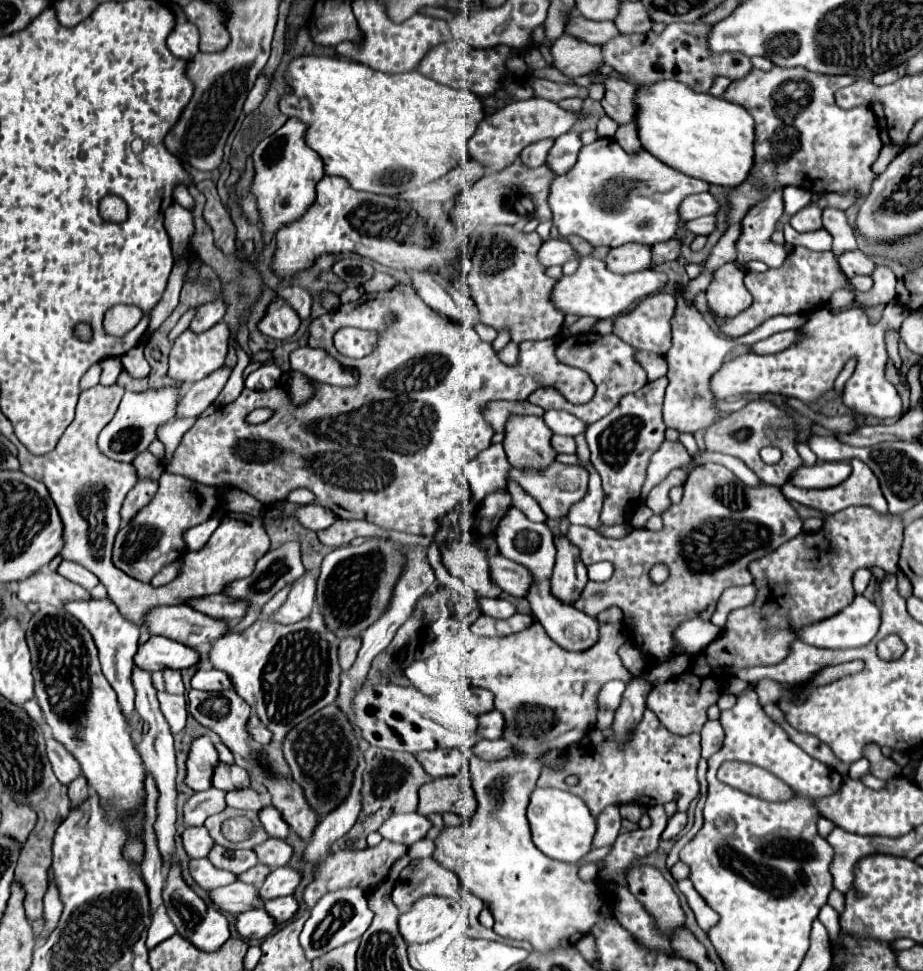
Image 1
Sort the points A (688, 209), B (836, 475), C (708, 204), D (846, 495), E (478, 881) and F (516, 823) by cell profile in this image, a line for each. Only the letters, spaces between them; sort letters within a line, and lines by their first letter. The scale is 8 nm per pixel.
A C
B
D
E F

